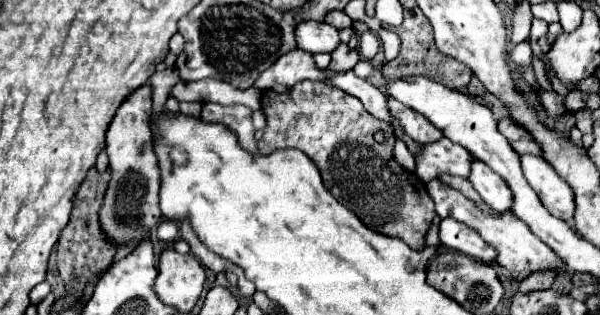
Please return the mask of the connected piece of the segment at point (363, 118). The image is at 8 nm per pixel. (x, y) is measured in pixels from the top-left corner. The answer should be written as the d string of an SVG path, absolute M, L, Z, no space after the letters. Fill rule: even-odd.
M302 81L288 93L264 91L262 111L266 115L266 127L258 141L260 153L272 153L280 147L304 151L320 169L326 189L356 213L364 225L382 235L398 237L416 251L424 249L424 235L436 215L434 201L426 185L392 159L396 137L388 121L372 117L354 95L322 81ZM378 129L386 131L384 145L374 141Z

